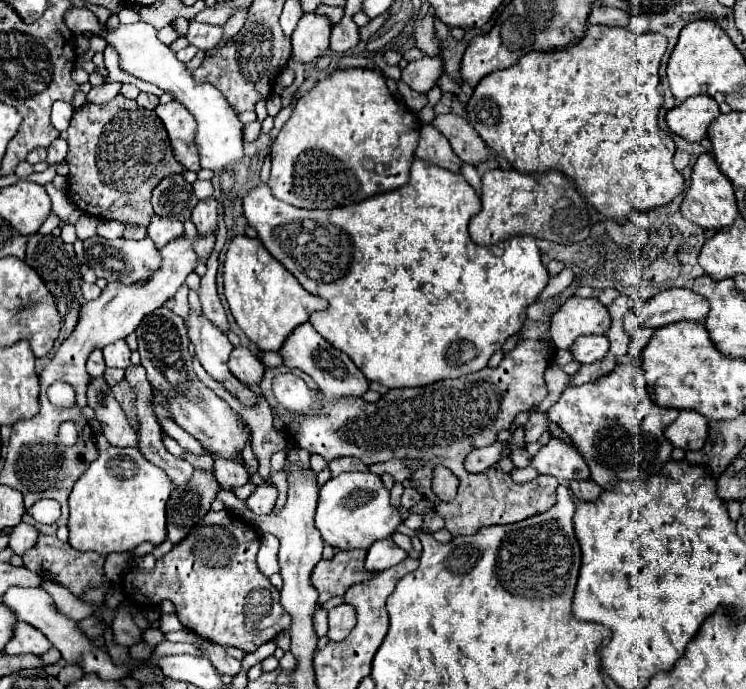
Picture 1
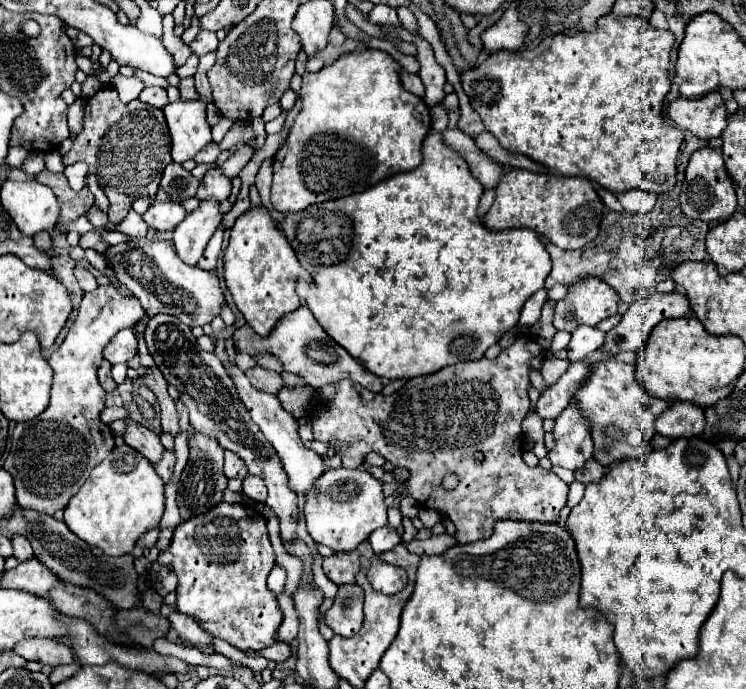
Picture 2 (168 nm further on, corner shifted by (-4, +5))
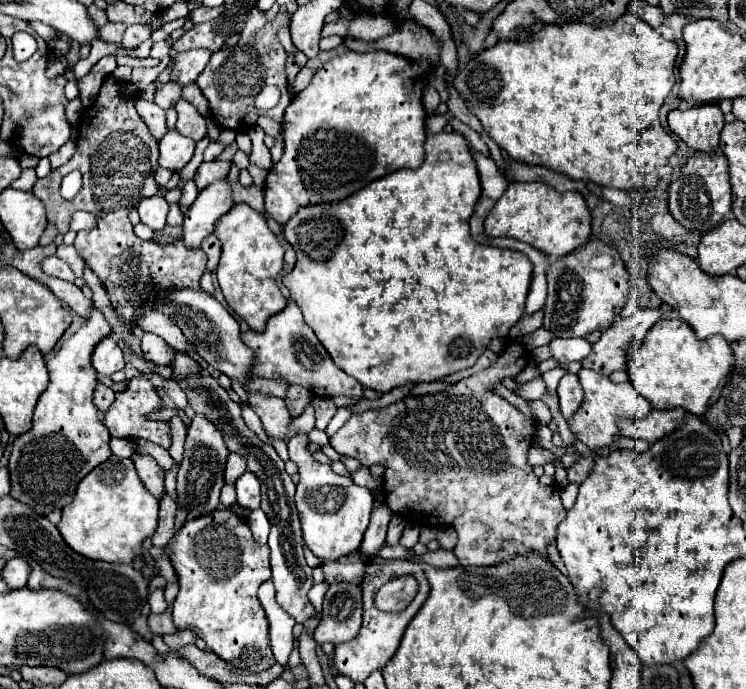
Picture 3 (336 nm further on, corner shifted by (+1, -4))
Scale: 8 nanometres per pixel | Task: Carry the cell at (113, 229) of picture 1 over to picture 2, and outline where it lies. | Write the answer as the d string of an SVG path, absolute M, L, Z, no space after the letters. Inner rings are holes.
M92 206L92 208L88 208L88 218L90 218L90 222L96 226L96 228L104 228L104 226L108 226L110 222L108 222L108 216L106 214L100 214L100 210L96 210L96 206Z

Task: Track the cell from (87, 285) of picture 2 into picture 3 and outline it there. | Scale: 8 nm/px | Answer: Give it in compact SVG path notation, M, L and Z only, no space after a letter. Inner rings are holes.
M49 255L41 261L41 269L51 275L51 277L59 277L59 279L65 279L65 281L75 281L75 275L73 271L69 269L69 265L65 261L61 261L57 255Z

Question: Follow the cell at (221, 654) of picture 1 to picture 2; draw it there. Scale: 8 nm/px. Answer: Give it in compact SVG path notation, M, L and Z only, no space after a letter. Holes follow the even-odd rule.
M174 612L168 616L170 620L170 626L178 632L178 638L180 638L180 644L182 646L192 646L192 648L198 648L198 650L208 650L208 648L214 648L214 638L204 632L198 622L194 622L192 618L180 614L180 612Z

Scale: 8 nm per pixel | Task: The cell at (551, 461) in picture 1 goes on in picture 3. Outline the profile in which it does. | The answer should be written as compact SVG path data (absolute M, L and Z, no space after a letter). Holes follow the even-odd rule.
M563 375L559 381L559 405L561 405L561 413L563 417L569 421L573 417L573 413L579 409L581 401L583 401L583 389L579 383L577 375Z

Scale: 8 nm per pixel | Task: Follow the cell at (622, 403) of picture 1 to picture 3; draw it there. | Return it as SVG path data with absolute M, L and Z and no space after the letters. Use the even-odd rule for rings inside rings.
M581 369L577 375L581 379L585 399L583 399L581 407L569 419L569 427L575 431L577 439L581 443L585 443L591 451L607 447L621 437L621 433L617 429L617 417L619 415L643 417L651 411L651 405L647 403L647 399L629 381L627 383L613 383L607 375L601 375L601 373L589 371L589 369Z

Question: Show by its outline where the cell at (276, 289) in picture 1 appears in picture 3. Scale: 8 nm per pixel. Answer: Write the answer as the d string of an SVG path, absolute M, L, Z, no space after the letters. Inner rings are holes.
M237 203L215 223L217 239L221 241L221 259L217 265L217 281L227 305L249 323L253 331L263 331L271 315L281 311L287 301L275 285L277 273L283 269L285 249L267 227L263 213L257 213L247 203Z

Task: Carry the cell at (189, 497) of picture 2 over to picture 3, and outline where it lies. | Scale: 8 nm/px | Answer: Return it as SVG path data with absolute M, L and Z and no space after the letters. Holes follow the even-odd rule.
M195 415L187 431L185 457L177 473L179 503L189 511L189 517L199 517L217 509L219 493L223 487L223 471L225 471L227 455L229 455L229 449L225 447L223 433L217 429L217 425L209 421L205 415Z

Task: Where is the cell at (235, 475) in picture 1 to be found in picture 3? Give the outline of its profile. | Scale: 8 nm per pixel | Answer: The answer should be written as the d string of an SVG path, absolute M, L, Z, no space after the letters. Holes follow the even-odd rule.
M229 453L227 467L225 467L225 483L235 483L245 471L247 471L245 457L241 453Z

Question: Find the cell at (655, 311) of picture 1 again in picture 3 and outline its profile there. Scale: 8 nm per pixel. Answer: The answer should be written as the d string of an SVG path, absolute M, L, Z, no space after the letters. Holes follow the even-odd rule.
M639 309L629 319L617 319L613 325L603 329L603 335L593 343L591 353L581 361L585 369L593 369L601 375L627 367L627 353L635 341L641 341L649 327L661 319L661 309Z

